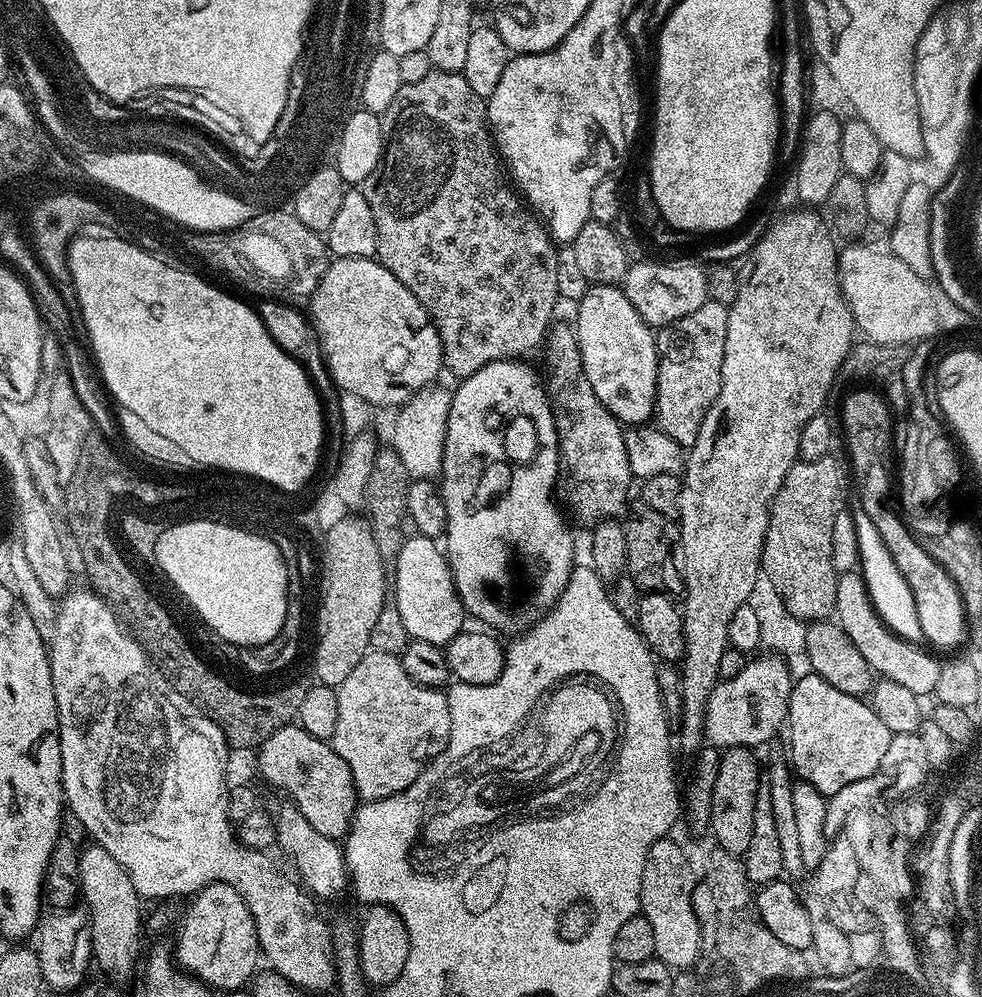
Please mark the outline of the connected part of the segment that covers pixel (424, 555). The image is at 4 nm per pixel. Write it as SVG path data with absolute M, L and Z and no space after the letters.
M421 535L405 539L394 571L394 607L402 618L409 637L441 646L447 646L451 640L456 639L465 627L466 613L460 593L456 590L456 580L452 577L448 557L441 545Z

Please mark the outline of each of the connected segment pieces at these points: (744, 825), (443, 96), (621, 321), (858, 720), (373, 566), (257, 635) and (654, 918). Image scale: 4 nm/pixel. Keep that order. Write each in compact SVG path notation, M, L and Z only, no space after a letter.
M750 748L727 749L721 755L718 774L714 778L710 832L716 835L715 843L727 852L743 854L750 846L756 801L762 792L762 764L756 761L756 755Z
M434 70L419 82L403 84L398 90L398 98L394 98L394 102L389 106L387 115L392 116L392 128L390 124L380 165L376 167L372 177L362 185L366 202L374 214L374 226L378 226L375 259L379 260L382 266L386 266L386 270L390 270L390 274L394 274L394 278L398 278L398 282L402 282L402 286L406 286L406 290L410 290L410 294L418 298L418 302L422 302L422 306L428 311L431 327L440 339L444 355L443 367L447 371L449 368L456 378L474 374L482 370L482 366L495 360L519 357L519 352L535 346L540 332L549 331L548 319L552 316L552 307L556 304L556 291L560 288L560 256L556 253L557 245L547 227L537 219L533 209L517 195L502 171L502 164L490 135L485 97L470 90L470 82L466 82L463 74Z
M598 284L587 289L576 312L574 335L594 394L624 426L644 426L656 411L656 337L630 306L623 287Z
M807 675L793 683L788 696L786 728L788 726L788 748L792 751L790 767L803 783L830 798L838 794L842 786L850 786L850 782L870 778L878 772L894 733L878 718L871 703L834 690L821 676Z
M361 515L345 526L337 526L328 542L325 617L322 618L321 654L316 658L316 679L333 689L346 682L350 670L368 655L372 643L370 634L378 623L378 614L390 596L390 580L384 577L386 565L378 550L378 542L368 520L359 524Z
M184 519L172 522L169 528L165 527L156 544L158 566L168 569L170 582L178 585L178 590L191 598L193 606L200 608L203 616L208 616L211 624L216 624L219 632L224 632L227 640L244 640L244 644L256 644L256 640L268 640L272 632L280 628L280 616L284 616L284 568L280 568L280 556L276 556L276 548L272 544L264 544L264 540L256 540L256 536L244 536L244 532L232 532L229 528L216 528L216 524L187 524Z
M672 838L656 840L646 854L646 866L642 870L642 890L640 891L640 912L654 929L655 959L667 964L673 970L688 970L700 959L700 923L692 901L694 872L688 865L688 856L672 841Z

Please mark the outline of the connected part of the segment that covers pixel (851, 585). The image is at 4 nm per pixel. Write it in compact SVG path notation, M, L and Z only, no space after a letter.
M860 570L855 572L842 572L836 577L838 591L834 593L835 623L854 642L858 654L866 658L866 662L872 667L877 677L896 682L910 694L921 698L931 697L938 686L938 674L941 661L931 656L931 651L923 652L920 646L904 640L884 624L882 618L876 612L871 602L871 596L867 590L867 584Z

